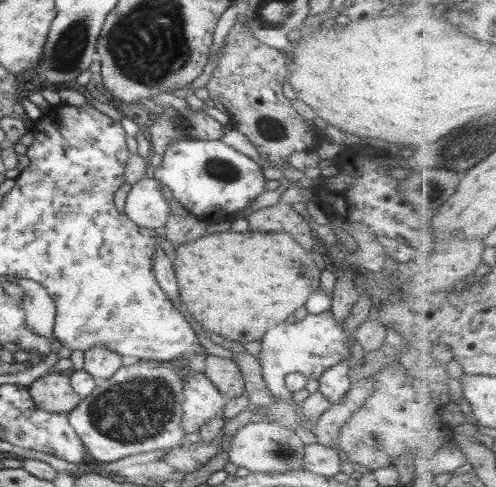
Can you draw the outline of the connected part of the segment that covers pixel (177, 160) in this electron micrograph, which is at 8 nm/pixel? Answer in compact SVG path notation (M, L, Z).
M182 139L172 141L166 147L162 164L156 168L154 178L170 190L173 198L178 200L178 203L188 213L211 225L218 224L220 221L231 222L250 211L250 206L266 192L267 180L264 178L262 169L261 164L257 164L256 161L226 145L221 140Z

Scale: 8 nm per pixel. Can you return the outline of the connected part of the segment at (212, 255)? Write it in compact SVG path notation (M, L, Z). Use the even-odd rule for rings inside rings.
M218 232L180 244L175 249L173 269L185 309L188 308L188 313L208 334L220 334L234 342L263 340L267 330L289 320L296 310L306 305L308 297L320 289L322 271L316 267L314 258L284 232Z

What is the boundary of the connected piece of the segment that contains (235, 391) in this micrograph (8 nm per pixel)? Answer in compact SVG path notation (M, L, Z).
M208 354L206 355L205 366L203 373L220 392L226 392L232 399L245 393L245 380L236 361Z

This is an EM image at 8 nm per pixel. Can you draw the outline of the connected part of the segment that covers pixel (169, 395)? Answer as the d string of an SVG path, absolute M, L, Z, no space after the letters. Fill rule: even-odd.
M139 361L131 366L122 365L108 380L99 382L69 413L69 423L82 439L90 461L114 462L124 456L185 444L183 388L187 376L198 373L189 366Z

